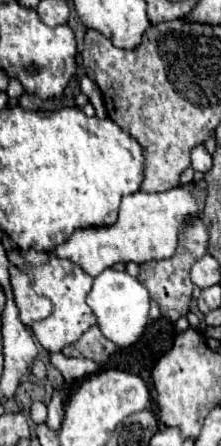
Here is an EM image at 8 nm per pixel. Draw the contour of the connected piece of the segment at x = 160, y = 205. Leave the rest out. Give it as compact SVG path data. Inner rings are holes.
M179 186L159 194L135 192L121 200L119 218L115 226L107 228L85 228L77 230L65 244L53 250L59 258L69 258L79 264L87 274L97 276L105 268L111 268L117 262L135 262L143 264L149 260L171 258L177 248L177 234L185 226L187 220L199 216L199 206L193 194Z

